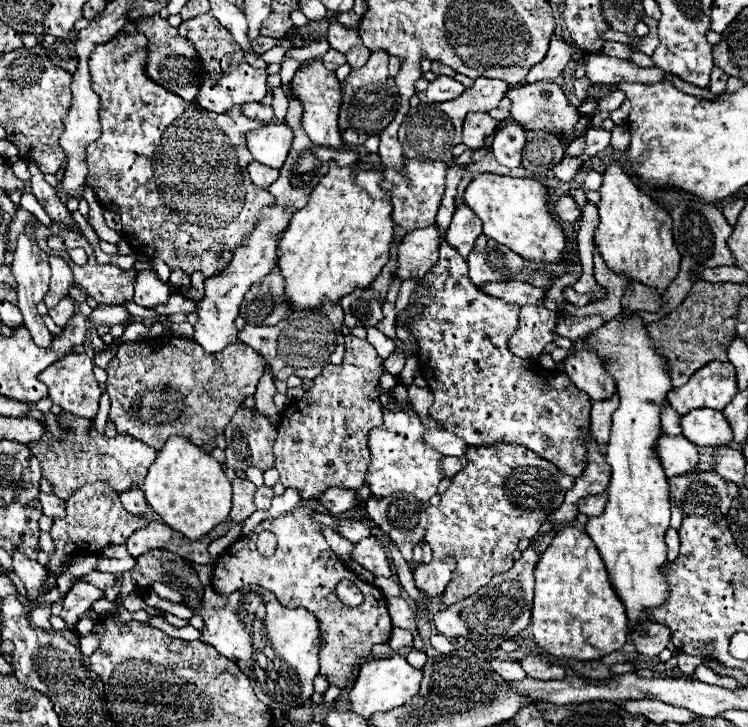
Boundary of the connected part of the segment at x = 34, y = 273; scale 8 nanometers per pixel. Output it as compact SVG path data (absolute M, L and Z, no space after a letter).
M28 225L26 231L22 235L18 235L16 241L16 251L14 251L14 263L12 263L12 271L18 283L18 307L24 315L24 325L28 327L28 331L32 335L34 342L39 347L50 346L52 334L44 325L42 317L36 311L36 305L44 299L48 291L48 283L50 283L50 267L48 267L48 255L38 247L36 237L34 237L34 225Z

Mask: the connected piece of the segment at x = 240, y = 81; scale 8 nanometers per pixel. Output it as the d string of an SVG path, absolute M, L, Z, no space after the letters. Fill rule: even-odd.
M210 11L194 19L182 21L182 25L178 27L178 33L190 39L200 59L200 91L198 91L196 103L202 109L224 113L232 105L244 105L248 101L264 99L264 95L268 93L268 87L266 87L268 73L264 69L256 69L248 65L248 61L242 55L242 49L232 39L232 33L226 27L220 27L218 19Z

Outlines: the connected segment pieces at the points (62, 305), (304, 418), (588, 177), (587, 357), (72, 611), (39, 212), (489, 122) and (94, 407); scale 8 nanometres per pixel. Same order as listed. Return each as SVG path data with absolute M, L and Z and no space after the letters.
M66 295L56 307L52 307L52 309L48 311L48 315L52 317L52 321L54 321L56 325L60 325L60 327L64 327L64 325L68 323L68 319L72 317L72 313L74 313L74 301L70 299L70 295Z
M346 335L346 355L342 365L328 365L314 379L314 385L304 393L300 401L288 403L278 423L278 437L274 443L276 469L280 473L280 481L284 487L298 489L302 499L320 497L330 487L346 487L360 489L364 485L364 475L368 473L370 451L368 451L368 435L374 427L380 427L382 421L382 403L380 395L380 377L386 373L384 361L376 351L370 351L370 343L358 339L354 335Z
M592 169L592 171L588 171L588 173L584 175L584 185L582 185L582 189L598 191L598 189L600 189L600 183L602 183L602 173L596 171L596 169Z
M584 349L582 353L566 357L564 371L592 401L604 401L616 393L616 387L612 387L614 379L604 371L602 359L598 359L594 351Z
M78 581L64 597L64 601L62 601L64 609L62 609L60 617L68 623L68 627L74 627L78 623L78 619L92 607L92 603L102 597L104 597L104 591L100 591L96 585Z
M24 193L24 195L22 195L20 207L26 209L26 211L30 211L32 215L36 215L36 219L38 219L42 225L46 225L46 227L52 225L52 219L46 215L46 211L42 209L42 205L38 203L38 199L36 199L32 193Z
M468 113L464 119L462 143L472 151L482 149L486 139L494 133L496 125L498 123L488 113Z
M70 353L64 359L52 363L50 367L46 367L38 379L48 387L48 395L52 399L52 403L60 405L64 411L78 415L78 417L86 417L86 419L94 419L98 413L98 401L100 401L100 389L98 389L98 381L94 377L94 363L92 359L82 353Z

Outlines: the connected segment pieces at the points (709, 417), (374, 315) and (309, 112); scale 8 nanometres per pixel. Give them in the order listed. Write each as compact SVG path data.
M694 409L680 419L682 435L698 447L724 447L732 439L732 429L722 411Z
M372 287L356 289L348 293L344 299L340 299L340 305L344 309L344 327L376 327L384 315L382 315L382 303L376 299L376 293Z
M308 59L308 71L304 71L304 67L300 65L298 71L294 73L294 79L290 81L290 91L292 95L296 95L296 99L300 99L300 105L304 107L304 115L302 115L302 127L306 131L306 135L324 147L342 147L342 139L340 139L340 131L338 131L338 109L340 109L340 83L334 75L334 71L326 69L322 65L320 59Z

